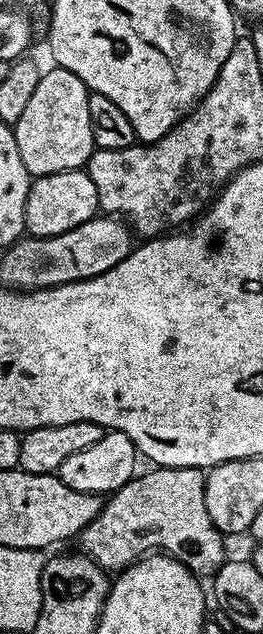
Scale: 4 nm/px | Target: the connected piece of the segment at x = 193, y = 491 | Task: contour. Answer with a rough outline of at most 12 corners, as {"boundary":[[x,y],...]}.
{"boundary":[[206,471],[135,474],[86,526],[85,554],[121,573],[147,553],[217,575]]}

